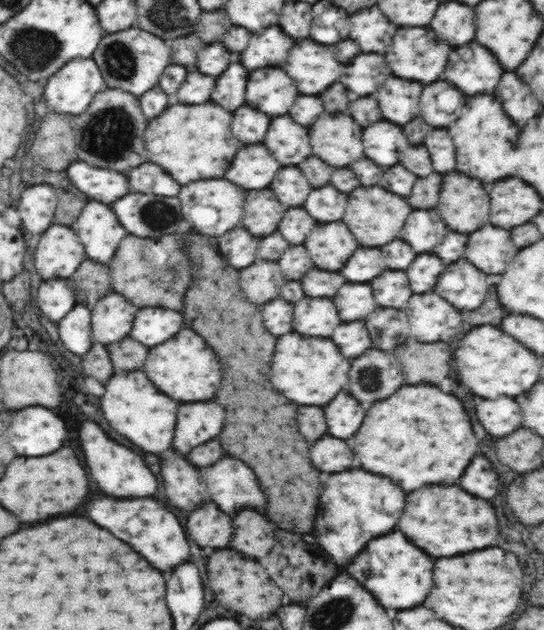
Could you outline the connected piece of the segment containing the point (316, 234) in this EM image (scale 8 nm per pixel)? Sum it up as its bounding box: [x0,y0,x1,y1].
[304,222,358,270]

